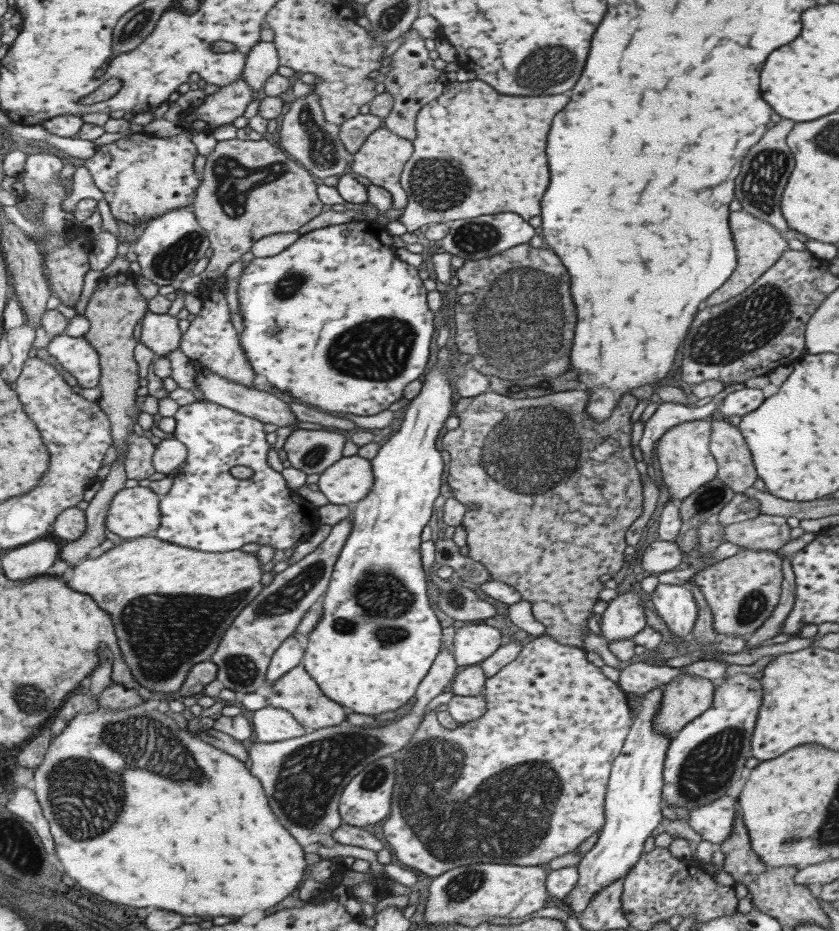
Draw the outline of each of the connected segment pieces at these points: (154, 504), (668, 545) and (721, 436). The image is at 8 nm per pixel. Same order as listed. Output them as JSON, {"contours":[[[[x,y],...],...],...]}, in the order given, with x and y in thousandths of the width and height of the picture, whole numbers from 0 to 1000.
{"contours":[[[[166,521],[141,526],[128,545],[125,567],[151,581],[174,576],[190,565],[190,536]]],[[[778,581],[764,597],[764,610],[775,618],[802,612],[812,604],[812,594],[803,581]]],[[[867,452],[846,453],[845,487],[853,496],[853,512],[872,528],[886,528],[901,515],[895,487],[881,461]]]]}

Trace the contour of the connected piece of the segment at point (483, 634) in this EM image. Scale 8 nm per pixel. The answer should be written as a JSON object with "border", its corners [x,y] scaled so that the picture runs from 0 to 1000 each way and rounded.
{"border":[[[578,670],[553,671],[540,683],[541,710],[547,718],[569,714],[597,692],[595,677]]]}

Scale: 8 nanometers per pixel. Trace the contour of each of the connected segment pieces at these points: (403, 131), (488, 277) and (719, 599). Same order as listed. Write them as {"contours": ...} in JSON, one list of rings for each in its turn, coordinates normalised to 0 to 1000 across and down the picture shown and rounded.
{"contours":[[[[486,31],[480,38],[480,45],[464,61],[464,76],[459,77],[456,84],[458,99],[462,99],[467,105],[465,119],[455,127],[456,135],[464,142],[491,151],[495,148],[493,131],[497,119],[507,112],[520,106],[534,88],[530,78],[516,71],[516,66],[509,59],[504,41]]],[[[629,261],[617,262],[580,277],[553,280],[551,286],[540,290],[540,294],[547,302],[540,317],[559,314],[559,318],[564,318],[559,328],[548,328],[540,321],[535,330],[542,346],[542,376],[563,382],[559,392],[564,397],[582,406],[588,404],[604,409],[645,403],[662,405],[683,397],[678,391],[678,376],[685,350],[685,331],[678,322],[676,292],[659,270],[635,266]]],[[[883,589],[874,597],[838,609],[822,621],[849,660],[849,676],[857,684],[888,683],[902,677],[919,660],[930,641],[932,602],[921,591]]]]}

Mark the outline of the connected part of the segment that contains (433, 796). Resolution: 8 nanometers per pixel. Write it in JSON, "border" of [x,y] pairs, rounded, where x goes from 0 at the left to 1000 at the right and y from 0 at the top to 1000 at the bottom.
{"border":[[[642,682],[627,691],[613,709],[607,710],[592,723],[577,731],[578,765],[569,772],[549,781],[533,784],[520,772],[518,762],[507,767],[497,779],[487,797],[468,810],[471,840],[464,876],[455,886],[456,900],[478,930],[499,936],[509,942],[521,942],[538,932],[559,928],[607,928],[615,930],[648,930],[654,924],[683,915],[703,898],[715,892],[720,884],[720,857],[731,815],[738,810],[754,772],[750,770],[746,748],[734,733],[723,729],[714,716],[698,708],[690,696],[666,692],[656,683]]]}

